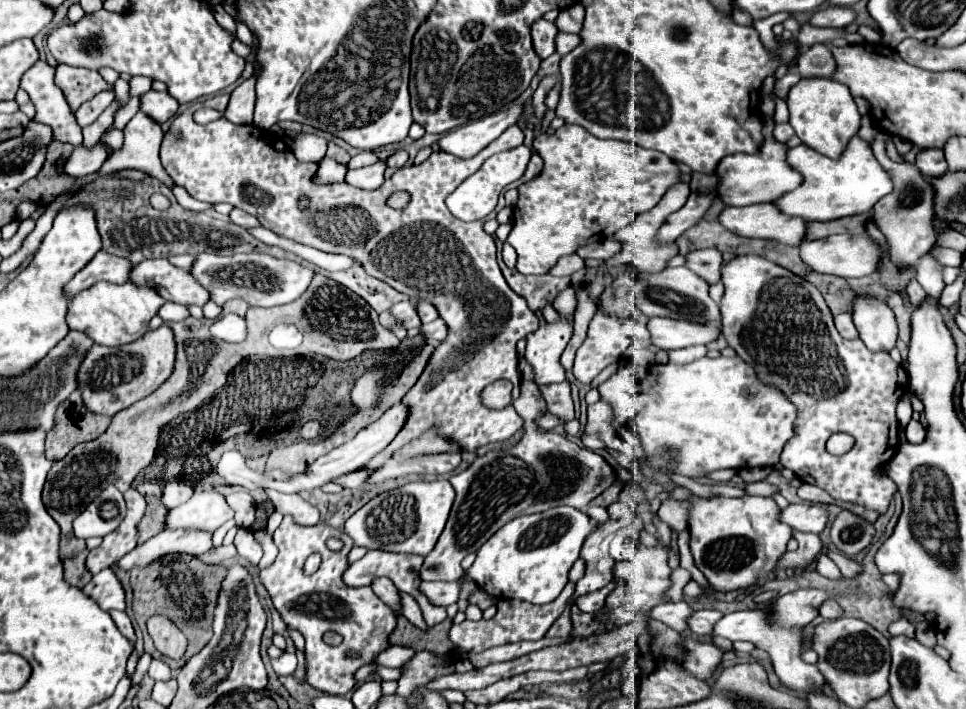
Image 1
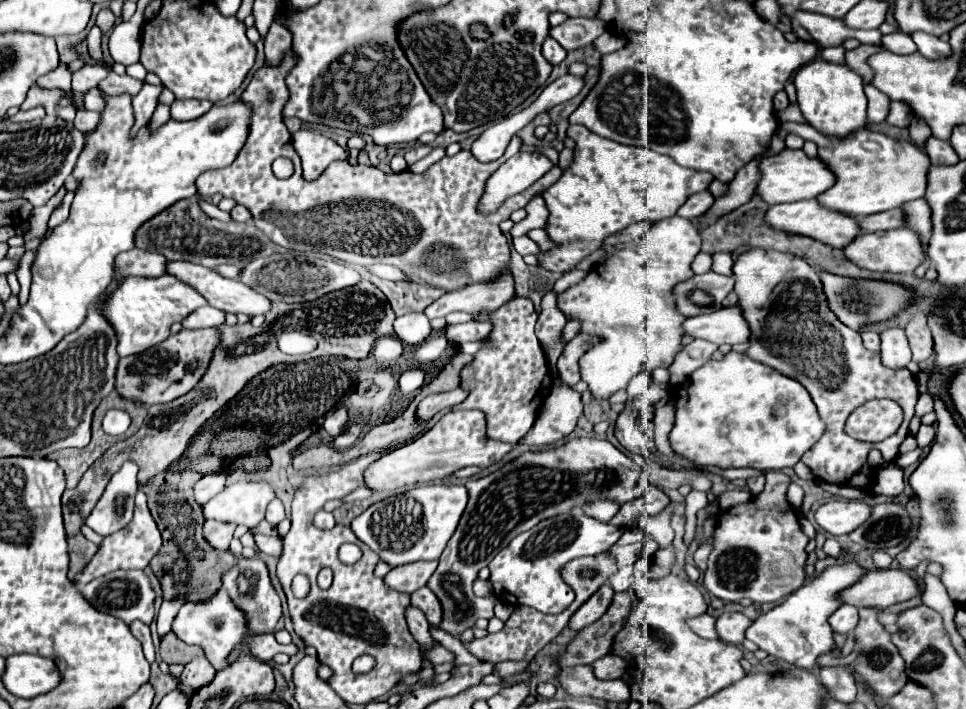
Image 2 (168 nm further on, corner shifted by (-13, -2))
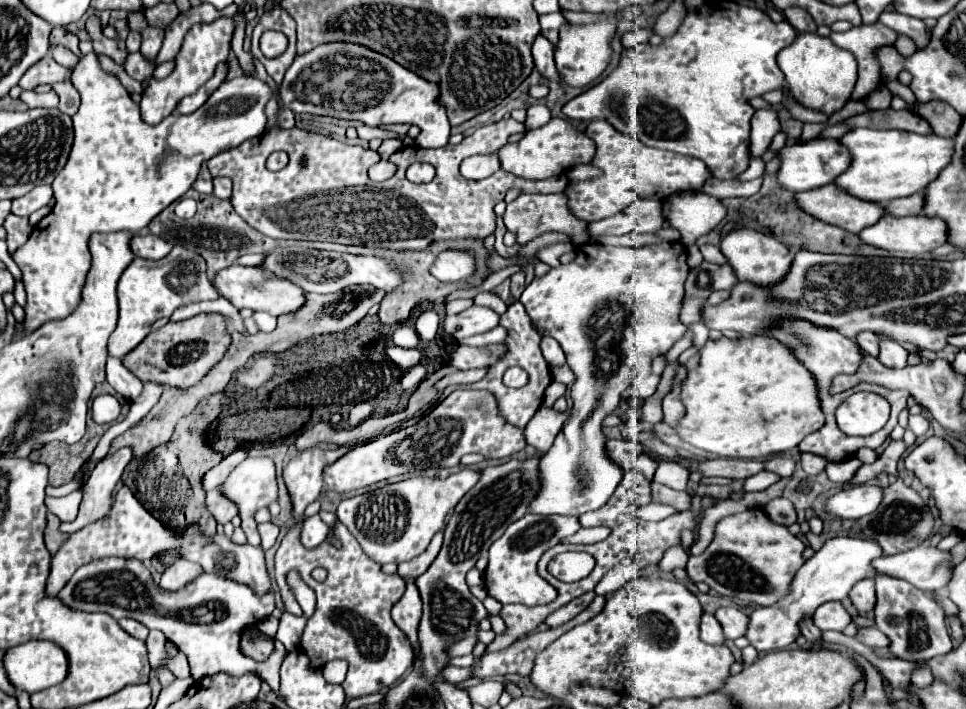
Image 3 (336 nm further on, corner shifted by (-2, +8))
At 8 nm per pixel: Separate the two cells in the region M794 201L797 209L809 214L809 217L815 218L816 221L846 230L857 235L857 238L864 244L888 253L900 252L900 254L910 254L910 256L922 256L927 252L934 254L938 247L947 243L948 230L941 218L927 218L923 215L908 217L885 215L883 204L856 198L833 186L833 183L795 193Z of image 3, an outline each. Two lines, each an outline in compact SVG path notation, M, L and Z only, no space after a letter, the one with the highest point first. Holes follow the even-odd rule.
M833 183L813 190L795 193L794 201L797 209L809 214L809 217L815 218L816 221L836 226L838 229L846 230L854 235L858 235L864 228L876 224L880 218L885 216L883 204L856 198L854 195L850 195L833 186Z
M885 215L880 218L876 224L864 228L858 233L857 238L884 251L900 252L900 254L910 254L910 256L922 256L927 252L934 254L938 247L947 243L948 230L944 220L941 218L927 218L927 216L908 216L908 217L893 217Z

